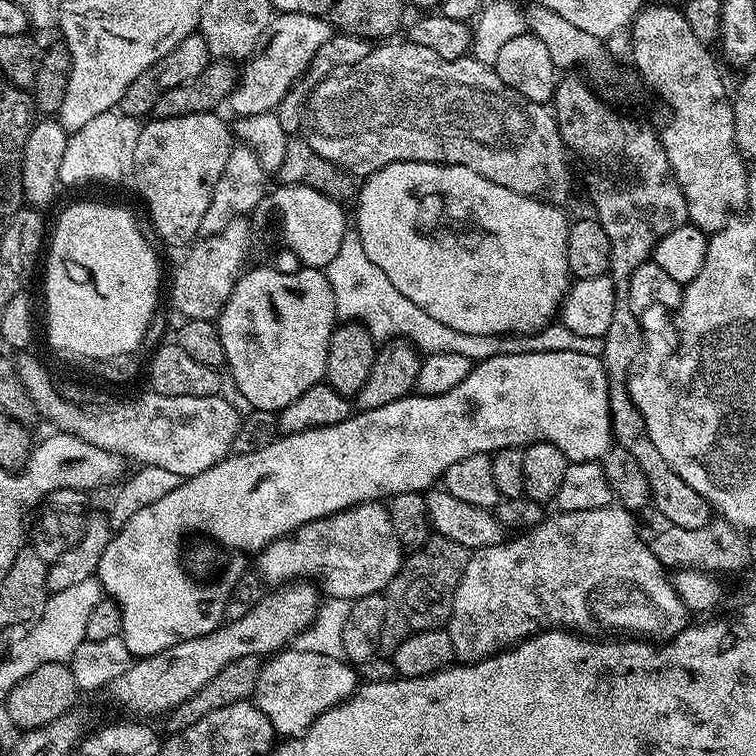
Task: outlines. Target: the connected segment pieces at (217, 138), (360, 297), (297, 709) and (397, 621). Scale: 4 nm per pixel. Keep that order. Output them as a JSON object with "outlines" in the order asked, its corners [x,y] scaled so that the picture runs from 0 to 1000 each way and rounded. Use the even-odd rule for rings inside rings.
{"outlines":[[[[279,147],[197,157],[180,180],[180,197],[173,197],[172,222],[180,226],[180,249],[196,269],[196,286],[208,310],[222,323],[247,324],[261,316],[283,246],[288,246],[288,235],[299,225],[310,180],[303,165],[300,169],[295,156],[286,152],[291,151]]],[[[463,304],[452,315],[452,325],[447,325],[447,336],[434,349],[431,364],[437,373],[437,384],[442,389],[442,405],[446,419],[455,426],[481,429],[484,437],[500,452],[515,447],[540,450],[550,464],[569,468],[612,468],[627,479],[647,476],[655,471],[669,468],[701,468],[702,466],[742,466],[754,463],[759,468],[780,468],[794,471],[799,463],[799,451],[792,444],[771,444],[759,442],[746,429],[731,426],[710,439],[697,442],[611,442],[611,437],[601,437],[579,426],[579,421],[569,421],[558,405],[548,405],[532,384],[525,384],[521,373],[484,341],[484,331],[479,331],[479,315],[470,304]]],[[[386,854],[348,874],[336,929],[357,950],[366,975],[401,974],[431,939],[447,934],[471,914],[470,888],[459,872],[405,864]]],[[[573,708],[541,734],[545,735],[541,741],[538,737],[530,745],[528,759],[505,784],[511,791],[511,823],[505,823],[503,857],[509,864],[519,864],[537,844],[542,844],[542,839],[591,827],[603,776],[616,754],[620,734],[620,726],[606,722],[606,717]]]]}

